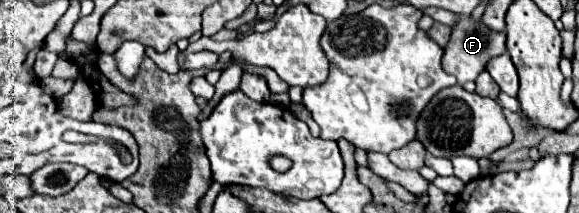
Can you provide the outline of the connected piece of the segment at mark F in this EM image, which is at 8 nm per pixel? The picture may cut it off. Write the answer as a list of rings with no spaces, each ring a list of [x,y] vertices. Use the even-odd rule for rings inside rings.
[[[462,16],[462,20],[452,28],[452,36],[448,46],[444,48],[442,56],[442,68],[444,72],[458,78],[458,84],[462,86],[468,80],[476,80],[478,74],[486,68],[486,62],[492,56],[498,56],[506,50],[506,36],[502,32],[490,32],[482,22],[472,22],[470,16]]]

